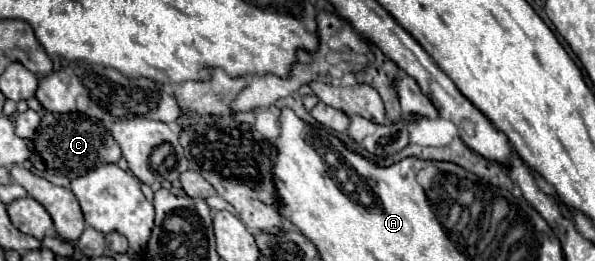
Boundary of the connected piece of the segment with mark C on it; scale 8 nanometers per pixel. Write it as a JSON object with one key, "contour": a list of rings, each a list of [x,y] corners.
{"contour":[[[46,112],[42,122],[34,134],[34,148],[46,162],[46,170],[58,176],[76,178],[82,176],[102,164],[118,162],[122,158],[122,150],[112,138],[112,134],[104,128],[100,120],[90,120],[84,114],[54,114]]]}

